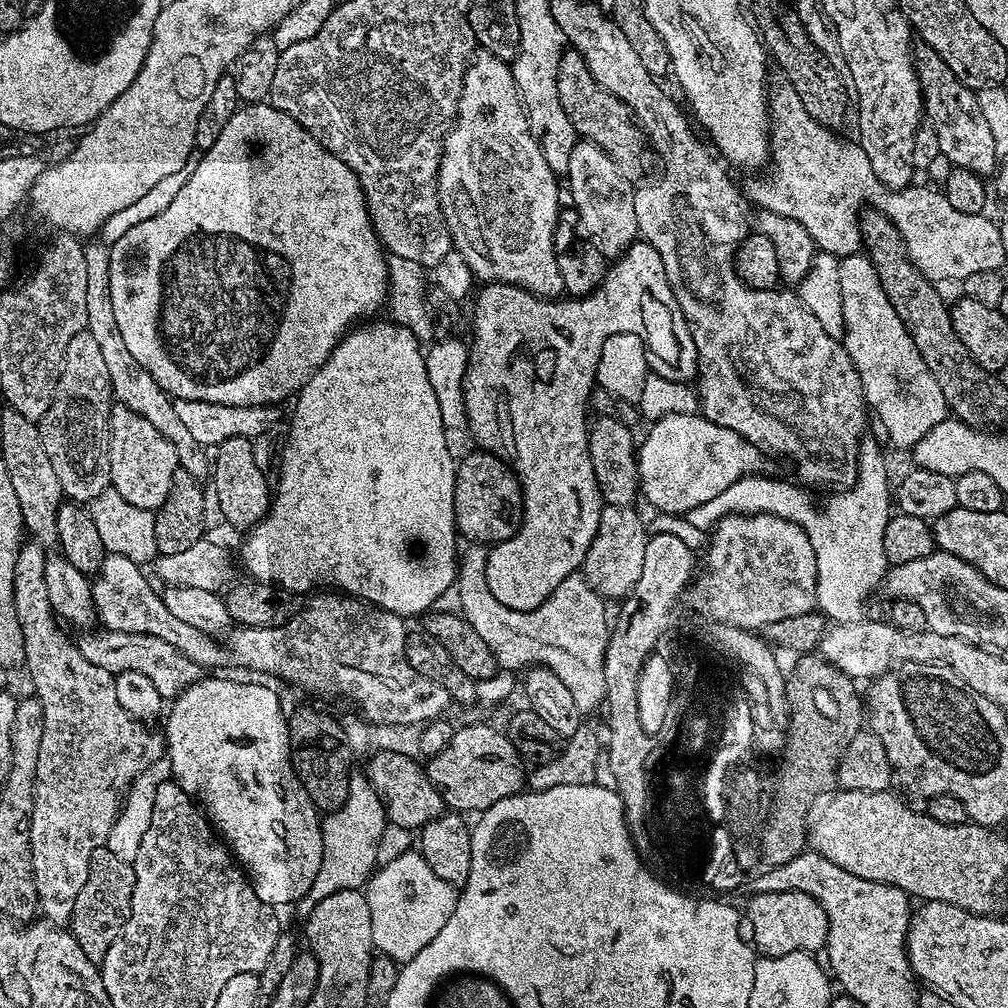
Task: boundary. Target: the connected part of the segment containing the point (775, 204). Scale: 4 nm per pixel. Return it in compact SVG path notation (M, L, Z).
M777 79L776 85L771 85L767 97L770 109L770 140L774 147L770 152L770 160L776 169L769 180L752 180L746 184L746 196L757 209L774 214L782 214L786 218L794 218L794 222L802 222L806 234L814 238L817 249L821 253L829 252L835 258L859 253L862 248L862 211L863 204L869 204L869 209L884 212L886 218L898 230L904 239L908 257L915 262L918 270L926 279L933 282L940 280L956 280L962 282L979 271L999 272L1004 268L1006 250L1002 246L1000 225L995 219L987 220L987 215L962 214L962 210L954 210L944 197L943 191L932 188L888 188L874 174L874 166L870 166L870 158L866 158L866 150L855 139L839 140L833 129L822 126L802 106L802 98L798 98L798 90L789 80Z

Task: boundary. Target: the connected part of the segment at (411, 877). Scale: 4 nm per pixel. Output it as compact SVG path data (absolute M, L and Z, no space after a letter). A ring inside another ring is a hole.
M353 775L348 782L347 798L335 812L323 817L320 826L324 843L322 866L318 866L318 878L314 878L314 886L310 886L310 890L306 890L299 900L298 908L301 908L301 913L307 914L316 903L335 891L363 889L368 875L377 868L368 880L368 888L363 889L370 906L375 951L391 960L403 962L414 958L422 946L434 942L442 926L446 926L450 914L454 914L458 888L438 878L438 874L430 870L426 858L422 858L416 850L406 851L378 867L378 842L385 823L384 807L369 784L367 775Z

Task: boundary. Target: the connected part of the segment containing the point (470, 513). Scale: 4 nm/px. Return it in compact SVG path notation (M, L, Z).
M472 450L469 456L459 457L456 465L456 481L454 482L454 518L456 530L465 541L485 546L495 546L514 538L520 529L524 517L524 495L520 489L520 481L515 472L500 460L493 452Z

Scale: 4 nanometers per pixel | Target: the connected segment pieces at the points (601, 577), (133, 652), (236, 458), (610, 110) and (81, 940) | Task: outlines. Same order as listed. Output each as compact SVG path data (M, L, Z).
M617 504L605 506L598 518L598 534L594 534L590 550L586 550L582 575L588 585L605 598L627 597L642 574L642 562L646 559L646 542L650 532L644 529L644 520L636 510L632 506Z
M88 630L78 640L80 653L94 666L102 666L102 670L117 674L122 671L138 671L150 678L151 684L158 690L165 701L171 702L176 696L186 690L195 680L201 679L202 670L182 650L174 650L174 646L162 642L162 638L150 638L150 634L122 634L121 632L109 632Z
M226 438L226 442L215 445L214 459L210 464L210 480L216 483L216 504L220 507L221 514L228 519L230 527L247 530L254 527L268 512L270 503L270 480L268 479L269 477L262 470L258 470L257 464L254 463L251 440L246 438Z
M574 50L565 51L557 70L558 99L562 110L573 124L577 137L594 142L611 156L617 164L627 166L640 156L640 143L645 143L645 133L632 119L632 111L614 94L610 94L590 74L586 62Z
M95 848L90 854L90 870L86 874L86 882L82 890L78 890L78 898L74 898L74 910L70 921L72 937L82 946L82 954L90 958L98 966L103 965L106 950L114 946L124 931L128 915L132 909L132 895L136 885L136 871L129 861L118 858L107 848Z

